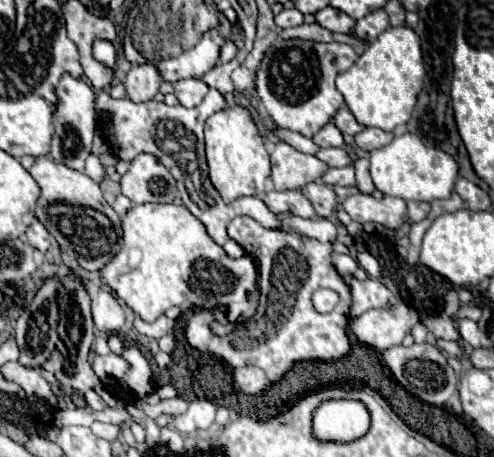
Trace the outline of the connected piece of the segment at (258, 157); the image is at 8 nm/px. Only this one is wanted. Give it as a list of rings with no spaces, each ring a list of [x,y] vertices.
[[[232,106],[222,112],[216,112],[208,118],[204,132],[206,132],[208,174],[214,188],[220,192],[222,200],[230,204],[242,196],[264,194],[266,178],[270,176],[270,158],[248,110]]]

